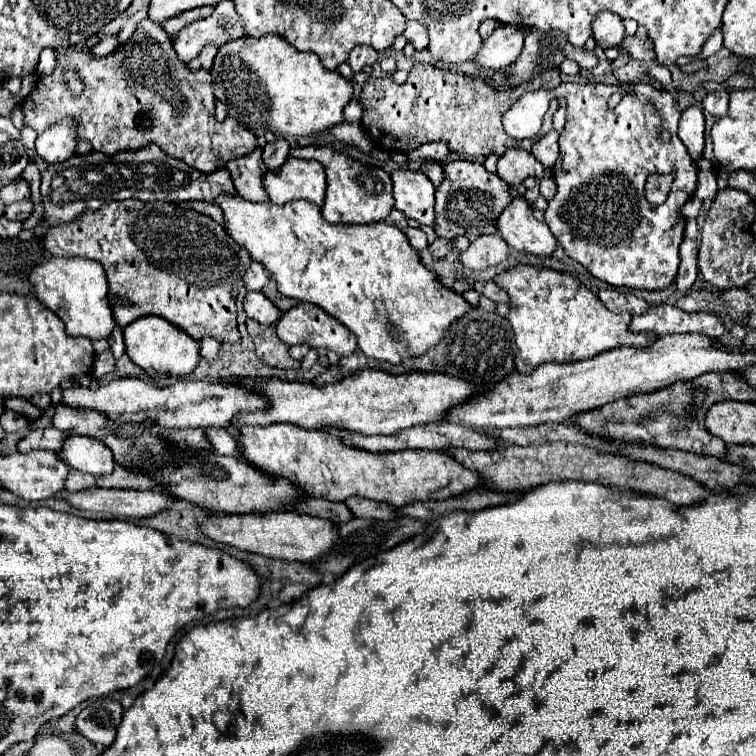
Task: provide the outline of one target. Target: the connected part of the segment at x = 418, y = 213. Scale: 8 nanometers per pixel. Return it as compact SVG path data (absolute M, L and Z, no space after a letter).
M399 168L391 174L395 208L423 226L435 226L435 186L423 172Z

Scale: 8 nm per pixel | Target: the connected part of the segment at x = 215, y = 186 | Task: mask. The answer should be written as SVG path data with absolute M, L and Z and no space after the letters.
M149 144L135 152L117 152L111 158L101 152L89 152L85 156L73 156L57 166L49 166L43 172L41 200L45 206L47 226L57 226L71 222L77 212L85 208L99 208L103 202L111 200L163 200L163 202L183 202L183 200L205 200L215 202L217 196L235 196L233 178L227 168L215 170L213 174L203 174L189 168L185 162L167 156L155 144Z

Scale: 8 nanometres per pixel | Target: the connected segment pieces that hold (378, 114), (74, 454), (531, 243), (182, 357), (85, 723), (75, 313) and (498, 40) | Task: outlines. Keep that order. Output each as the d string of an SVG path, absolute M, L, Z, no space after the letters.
M417 62L405 84L395 84L389 76L385 78L369 78L361 90L359 102L363 106L361 128L373 140L377 148L393 152L409 152L419 148L425 142L443 140L449 144L449 150L455 154L471 154L471 156L487 156L497 152L499 156L511 146L521 146L531 150L537 140L515 142L501 128L501 116L513 106L515 100L521 98L527 90L553 90L561 84L559 74L543 72L531 78L527 84L517 88L495 88L493 82L487 82L479 76L469 76L463 72L441 70L431 64Z
M73 434L73 438L65 442L65 450L59 454L69 460L75 470L89 472L93 476L107 476L115 470L113 452L103 442L89 436Z
M513 198L513 202L501 212L497 230L501 232L501 238L519 252L549 258L557 248L557 240L549 226L535 220L523 198Z
M143 316L131 322L129 326L123 328L123 338L125 338L127 356L133 360L133 364L143 368L147 374L155 372L161 376L163 374L165 376L185 376L185 374L191 374L201 360L199 342L161 316Z
M109 698L101 702L89 702L77 716L77 730L91 742L107 748L115 740L121 716L123 716L121 702Z
M49 258L41 266L35 266L33 272L29 274L31 284L35 286L37 300L41 300L49 310L53 310L65 324L65 330L69 336L85 336L91 340L109 340L113 330L115 330L115 316L113 308L109 304L109 282L103 272L103 268L93 262L93 260L83 260L83 258Z
M501 24L487 40L477 54L477 64L483 68L505 68L513 64L523 50L525 32L515 24Z

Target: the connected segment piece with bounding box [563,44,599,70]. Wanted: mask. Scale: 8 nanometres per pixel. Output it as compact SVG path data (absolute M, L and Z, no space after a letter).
M571 44L565 46L563 54L565 54L565 58L575 60L581 70L593 70L593 68L597 66L597 62L599 62L593 52L589 52L589 50L585 50L585 48L575 48L575 46L571 46Z

